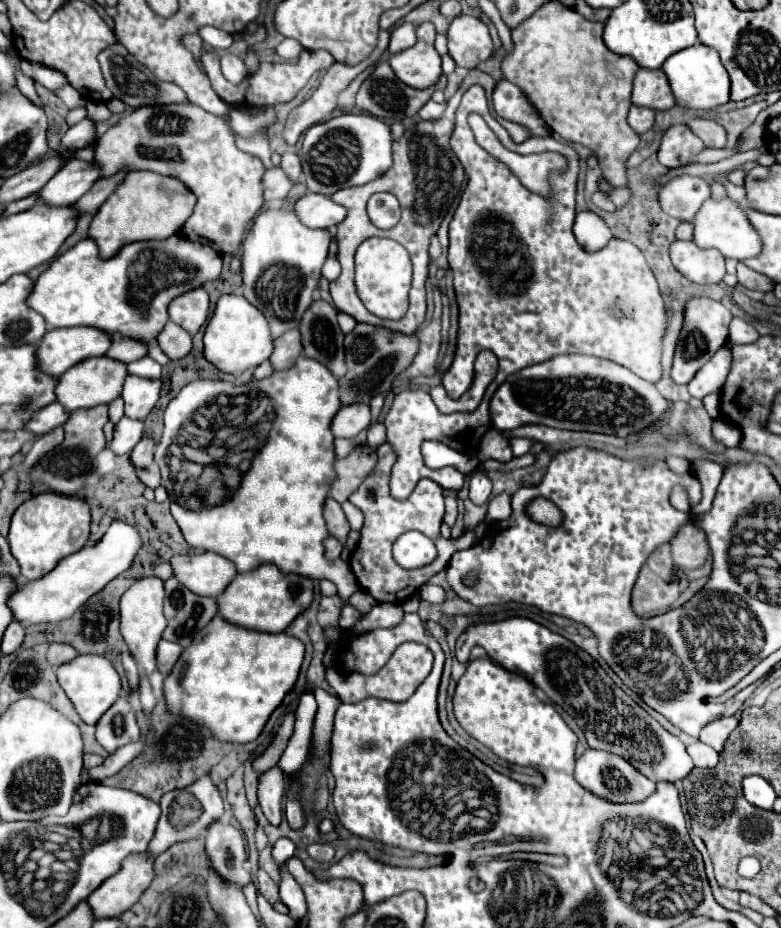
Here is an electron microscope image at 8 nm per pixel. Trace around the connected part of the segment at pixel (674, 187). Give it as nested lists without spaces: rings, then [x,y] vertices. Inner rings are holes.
[[[678,176],[660,188],[658,202],[668,216],[690,222],[706,198],[710,198],[708,182],[694,176]]]

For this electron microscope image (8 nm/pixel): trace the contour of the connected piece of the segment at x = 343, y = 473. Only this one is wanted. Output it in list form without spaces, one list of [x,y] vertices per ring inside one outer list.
[[[370,446],[354,450],[348,458],[338,460],[334,466],[336,478],[330,486],[330,496],[340,504],[346,502],[348,496],[364,480],[364,476],[374,468],[374,464],[376,464],[376,450]]]

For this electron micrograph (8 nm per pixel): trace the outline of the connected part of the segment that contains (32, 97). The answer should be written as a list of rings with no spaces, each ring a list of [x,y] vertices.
[[[20,68],[16,70],[16,82],[18,82],[18,90],[20,90],[32,104],[36,104],[36,106],[43,108],[43,103],[36,92],[34,82],[32,82],[28,76],[24,76]]]

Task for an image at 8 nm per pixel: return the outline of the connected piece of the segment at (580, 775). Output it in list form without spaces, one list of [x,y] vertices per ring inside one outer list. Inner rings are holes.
[[[586,748],[586,752],[576,760],[574,776],[584,788],[588,788],[590,792],[604,796],[612,802],[638,802],[638,800],[644,800],[646,796],[650,796],[656,788],[656,784],[652,780],[648,780],[640,770],[636,770],[628,760],[624,760],[618,754],[606,752],[606,750]]]

